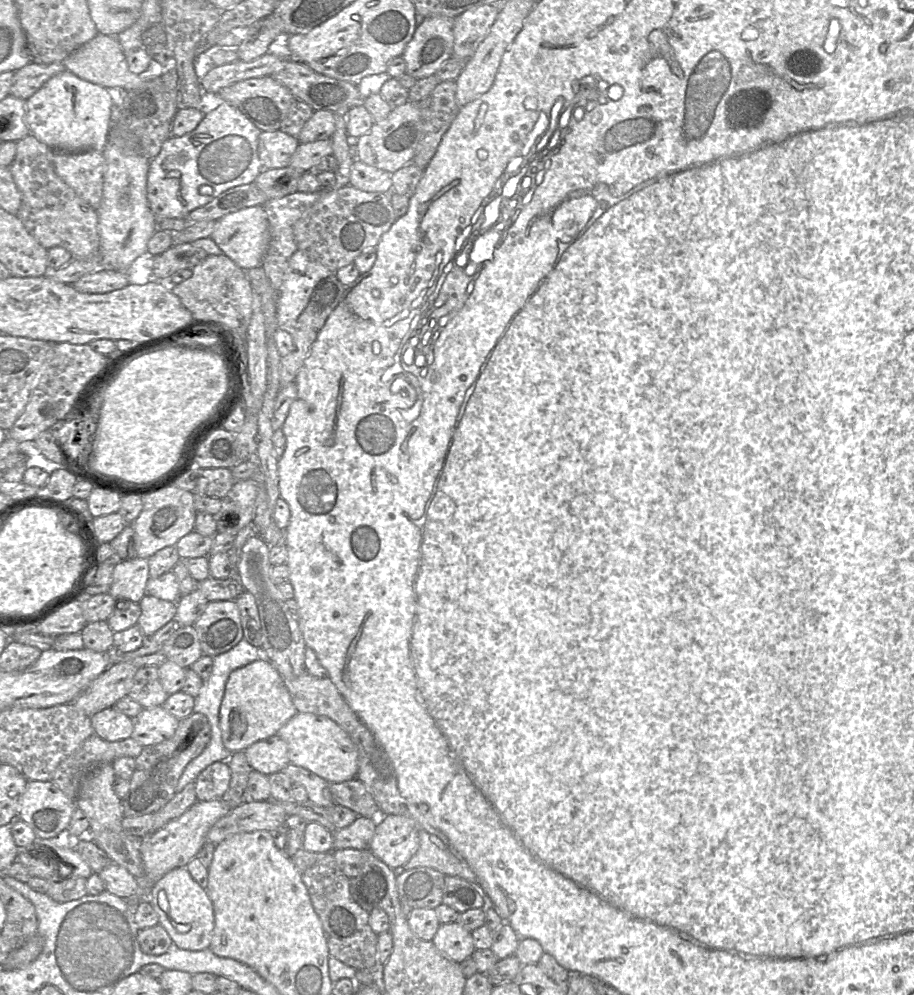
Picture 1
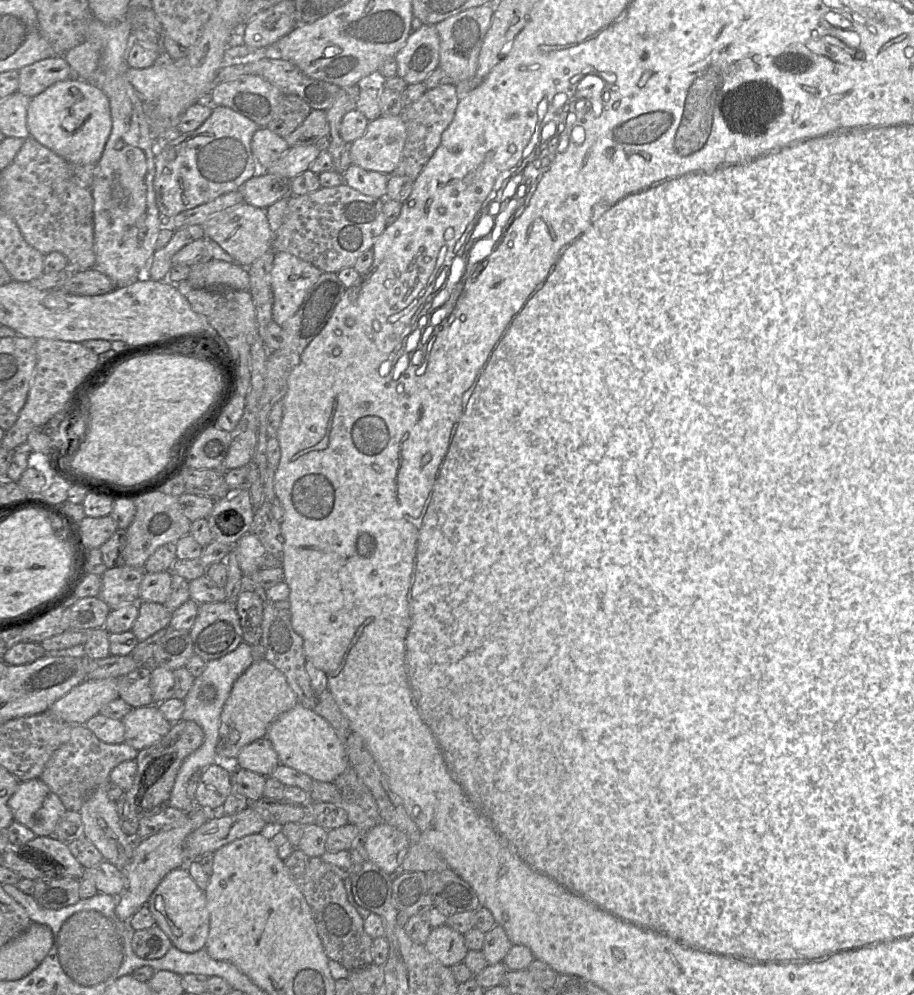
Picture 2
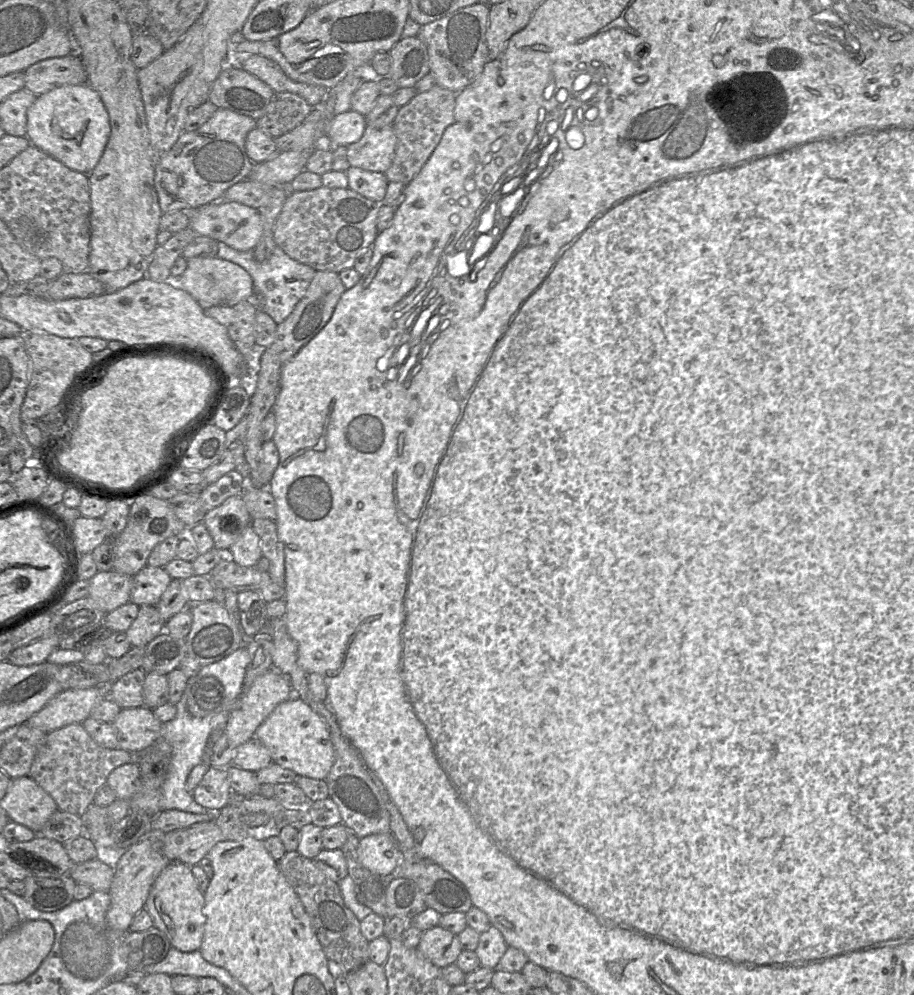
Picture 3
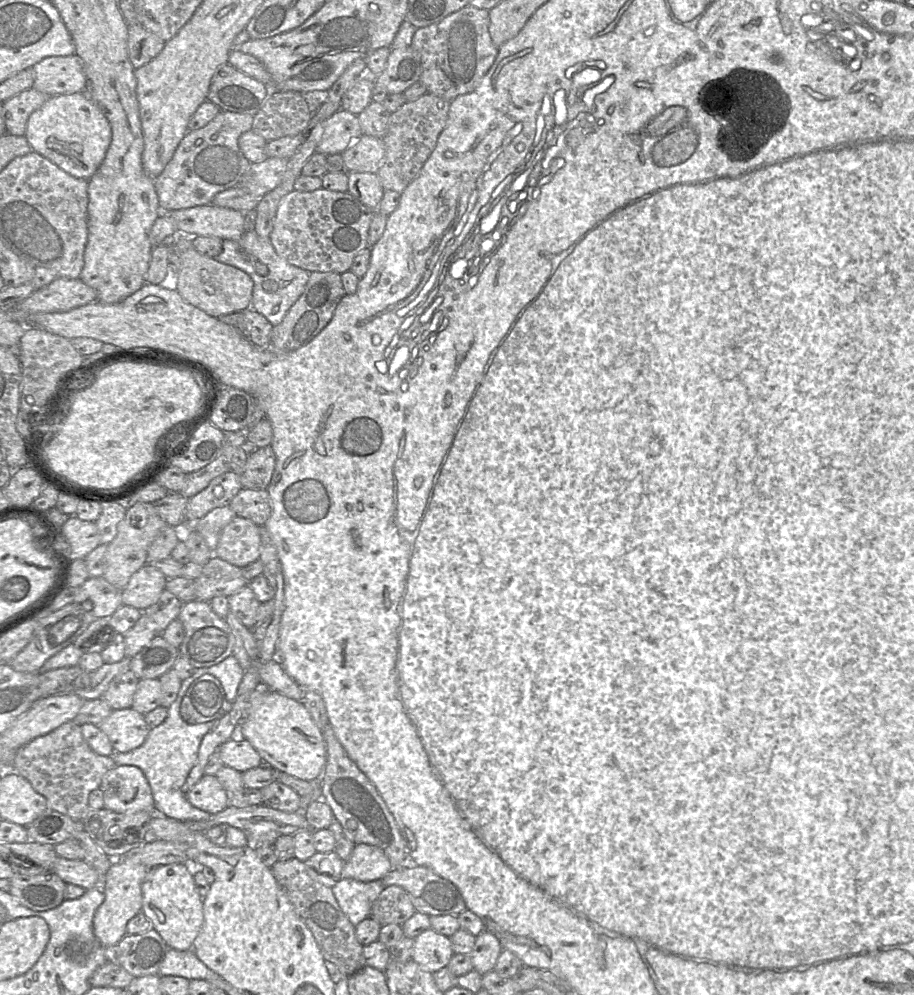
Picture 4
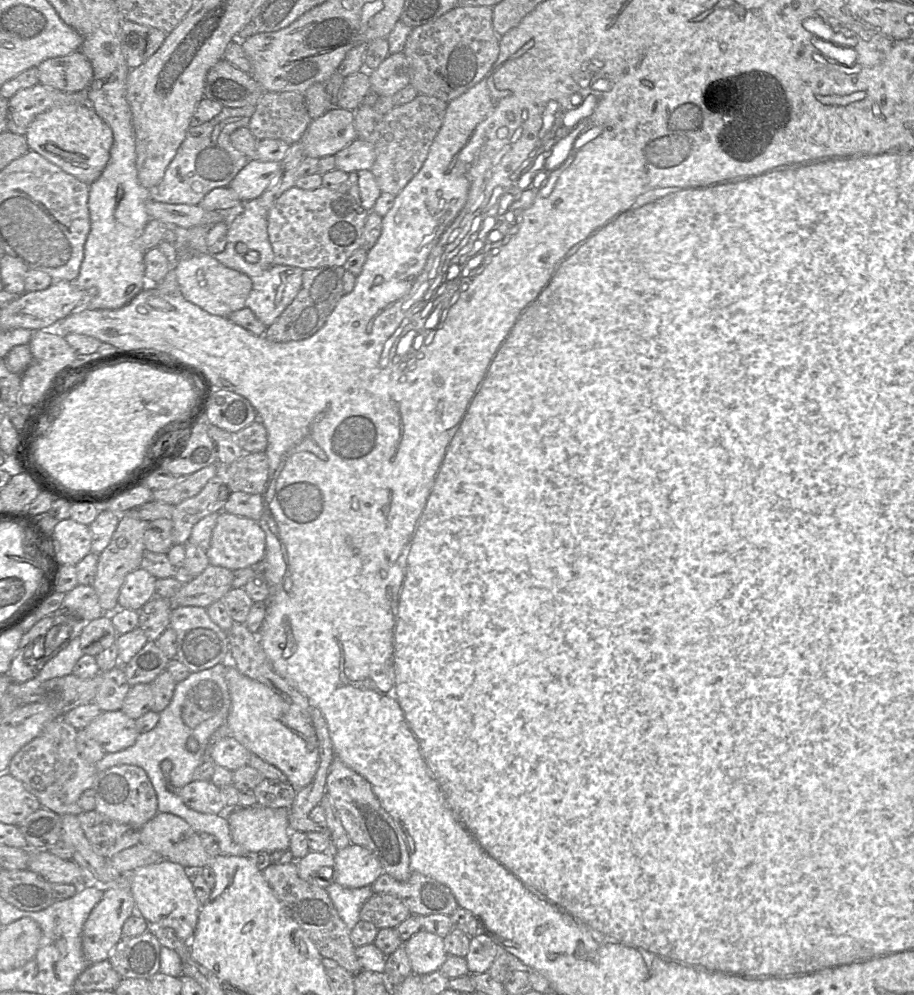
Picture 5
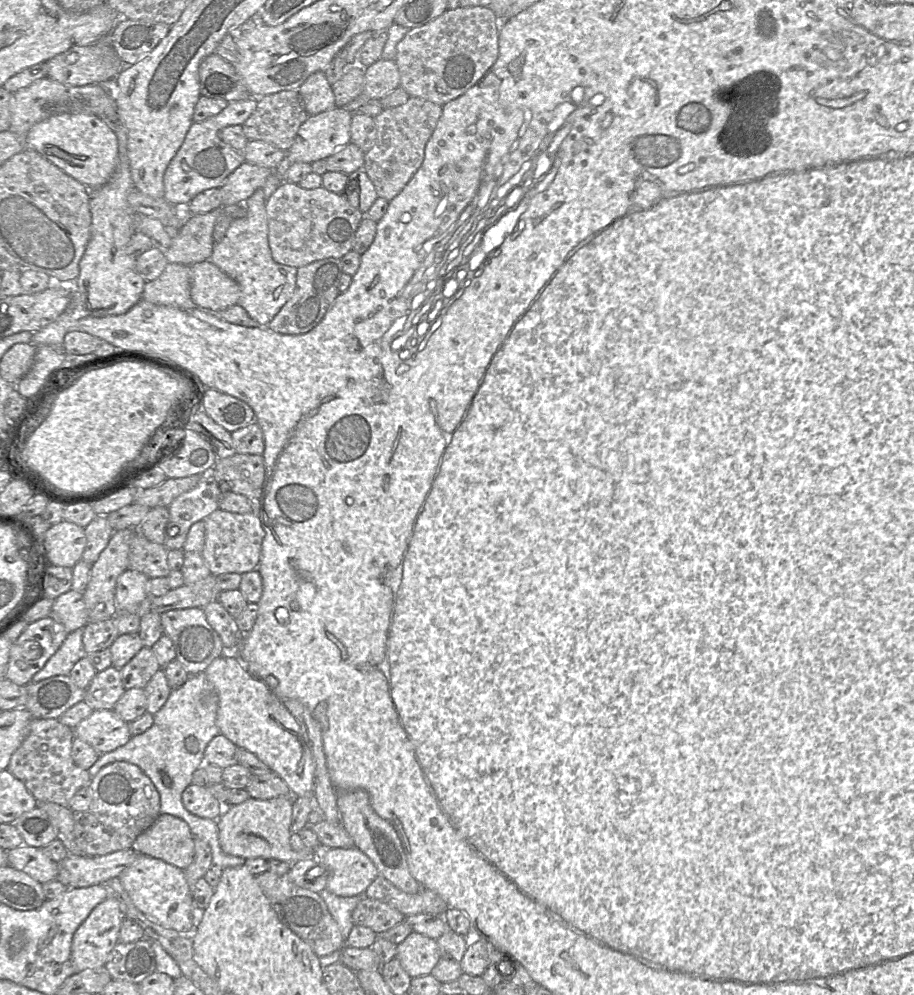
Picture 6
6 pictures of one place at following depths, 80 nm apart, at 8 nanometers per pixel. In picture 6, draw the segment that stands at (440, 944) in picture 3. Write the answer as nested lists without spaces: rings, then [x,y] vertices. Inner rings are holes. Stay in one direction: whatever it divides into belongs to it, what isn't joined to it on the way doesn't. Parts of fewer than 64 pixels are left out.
[[[414,931],[397,946],[395,957],[411,978],[429,975],[441,959],[437,940]]]

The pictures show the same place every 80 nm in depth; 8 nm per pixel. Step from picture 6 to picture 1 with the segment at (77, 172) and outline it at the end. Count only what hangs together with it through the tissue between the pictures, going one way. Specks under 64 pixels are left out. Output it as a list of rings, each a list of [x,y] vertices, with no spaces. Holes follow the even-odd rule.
[[[68,70],[51,77],[26,100],[26,123],[30,134],[54,151],[76,152],[93,149],[102,152],[111,128],[111,113],[118,95],[105,87],[83,80]]]

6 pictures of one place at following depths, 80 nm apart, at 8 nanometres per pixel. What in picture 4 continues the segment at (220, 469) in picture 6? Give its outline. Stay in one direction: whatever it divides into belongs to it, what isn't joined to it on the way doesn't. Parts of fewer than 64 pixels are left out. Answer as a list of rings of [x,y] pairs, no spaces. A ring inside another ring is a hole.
[[[268,445],[250,451],[246,466],[239,475],[242,488],[262,490],[267,489],[276,465],[276,456]]]

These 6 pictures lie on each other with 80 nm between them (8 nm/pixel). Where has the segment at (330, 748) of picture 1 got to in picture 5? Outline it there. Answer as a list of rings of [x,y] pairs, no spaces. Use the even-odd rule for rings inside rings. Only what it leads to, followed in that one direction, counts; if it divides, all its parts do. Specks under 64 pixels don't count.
[[[228,661],[225,679],[228,684],[231,706],[226,720],[229,735],[235,738],[252,754],[280,769],[288,782],[298,791],[314,778],[319,767],[319,740],[311,718],[305,717],[297,707],[292,707],[268,686],[243,675]]]

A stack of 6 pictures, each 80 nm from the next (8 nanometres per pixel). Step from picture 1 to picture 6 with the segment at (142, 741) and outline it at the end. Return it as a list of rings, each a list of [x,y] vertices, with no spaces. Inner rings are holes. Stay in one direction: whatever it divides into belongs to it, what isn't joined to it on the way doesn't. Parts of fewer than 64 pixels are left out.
[[[93,710],[91,715],[82,720],[75,728],[74,735],[91,745],[99,754],[111,752],[123,745],[130,739],[129,723],[119,717],[112,710]]]

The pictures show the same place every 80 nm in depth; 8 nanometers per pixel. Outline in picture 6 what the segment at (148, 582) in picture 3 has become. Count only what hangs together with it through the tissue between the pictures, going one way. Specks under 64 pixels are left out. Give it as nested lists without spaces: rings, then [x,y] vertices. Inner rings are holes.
[[[134,569],[125,570],[118,577],[115,589],[118,612],[133,611],[149,595],[148,581],[148,576]]]

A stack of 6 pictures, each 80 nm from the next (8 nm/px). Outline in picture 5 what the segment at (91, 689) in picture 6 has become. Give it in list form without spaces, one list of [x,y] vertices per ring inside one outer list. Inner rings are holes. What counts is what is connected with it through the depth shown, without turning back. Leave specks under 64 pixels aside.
[[[116,666],[113,669],[101,672],[101,684],[96,696],[93,699],[103,711],[121,710],[124,699],[131,688],[127,682],[122,666]]]

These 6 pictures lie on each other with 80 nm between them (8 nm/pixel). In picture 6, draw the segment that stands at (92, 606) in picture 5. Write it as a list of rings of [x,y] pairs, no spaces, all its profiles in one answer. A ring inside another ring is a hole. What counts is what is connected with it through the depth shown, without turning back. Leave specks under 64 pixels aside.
[[[69,590],[54,599],[49,617],[61,623],[67,633],[83,628],[88,623],[83,593]]]

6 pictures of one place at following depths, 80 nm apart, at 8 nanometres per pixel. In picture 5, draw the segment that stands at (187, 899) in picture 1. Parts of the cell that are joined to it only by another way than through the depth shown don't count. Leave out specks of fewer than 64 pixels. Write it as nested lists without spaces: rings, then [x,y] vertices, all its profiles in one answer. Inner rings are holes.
[[[163,860],[137,868],[129,874],[136,912],[149,924],[172,928],[177,937],[186,942],[190,942],[195,933],[201,909],[194,891],[192,873],[178,863]]]

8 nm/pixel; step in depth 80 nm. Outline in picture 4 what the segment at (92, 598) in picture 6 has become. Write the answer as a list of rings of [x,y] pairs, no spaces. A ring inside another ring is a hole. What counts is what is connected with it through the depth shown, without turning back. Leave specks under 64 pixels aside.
[[[136,502],[126,504],[124,518],[117,527],[116,537],[108,544],[103,577],[116,588],[123,590],[130,577],[147,563],[148,549],[168,524],[158,515],[153,503]]]

